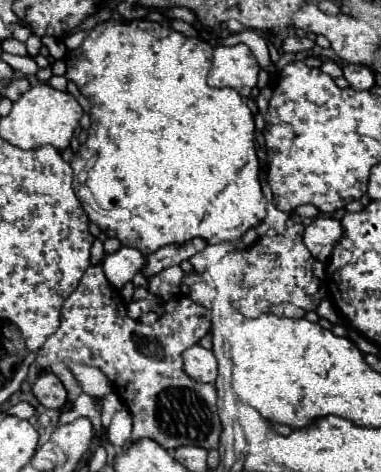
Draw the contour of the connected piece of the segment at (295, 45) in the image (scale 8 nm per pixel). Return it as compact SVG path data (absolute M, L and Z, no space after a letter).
M289 36L285 42L283 42L283 50L285 52L303 52L303 50L309 50L313 48L315 42L309 40L309 38L297 38L297 36Z

